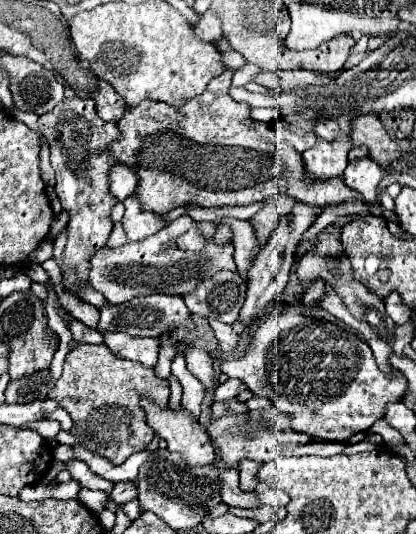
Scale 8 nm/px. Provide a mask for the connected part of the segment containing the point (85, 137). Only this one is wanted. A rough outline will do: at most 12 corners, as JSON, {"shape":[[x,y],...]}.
{"shape":[[92,98],[38,120],[70,214],[68,290],[112,232],[108,146],[118,124]]}

